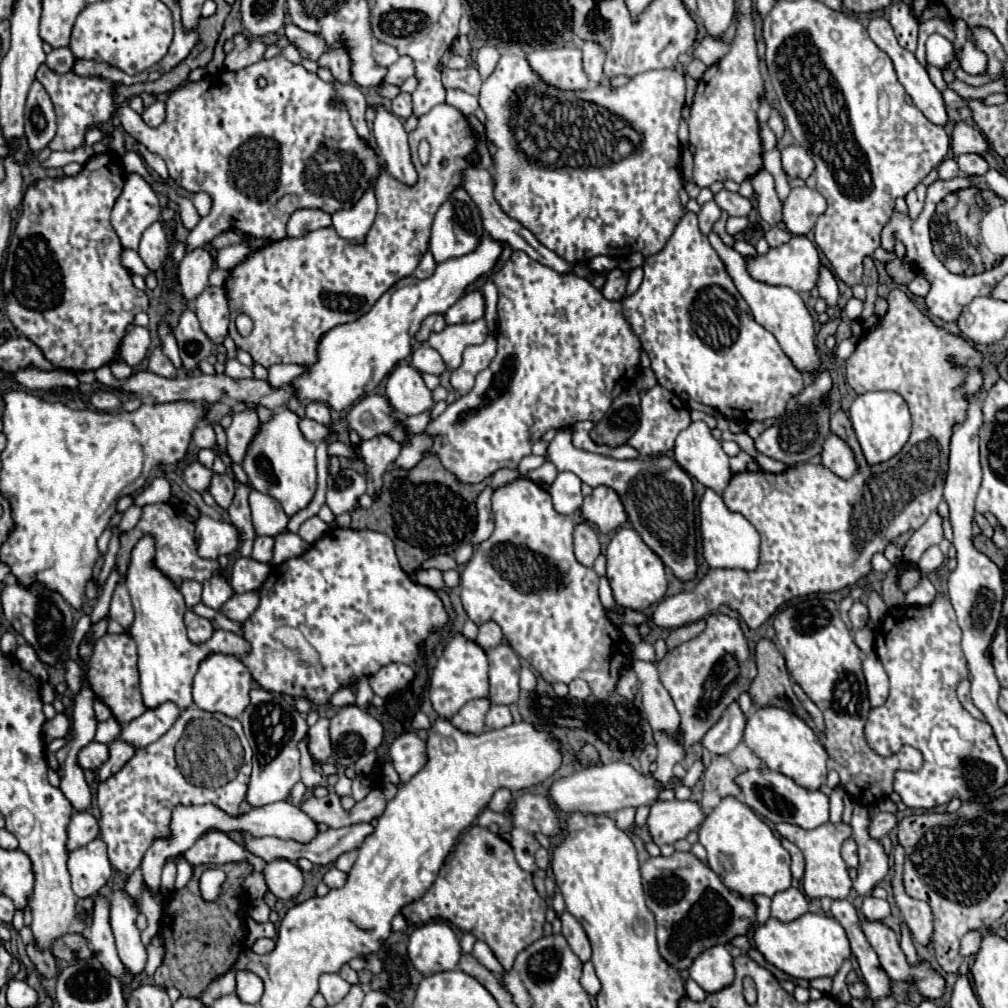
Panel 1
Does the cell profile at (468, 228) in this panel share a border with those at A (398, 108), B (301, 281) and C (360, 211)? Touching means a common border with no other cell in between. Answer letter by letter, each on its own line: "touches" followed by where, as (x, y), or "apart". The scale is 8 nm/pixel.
A: apart
B: touches (434, 216)
C: apart

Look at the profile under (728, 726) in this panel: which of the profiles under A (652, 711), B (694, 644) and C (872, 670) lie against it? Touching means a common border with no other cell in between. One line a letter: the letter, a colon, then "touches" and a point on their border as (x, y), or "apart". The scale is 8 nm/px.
A: apart
B: touches (717, 719)
C: apart

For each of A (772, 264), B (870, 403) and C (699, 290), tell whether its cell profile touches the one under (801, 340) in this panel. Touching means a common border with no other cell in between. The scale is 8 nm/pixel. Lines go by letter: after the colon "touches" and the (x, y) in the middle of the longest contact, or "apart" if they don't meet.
A: touches (769, 283)
B: apart
C: touches (750, 308)

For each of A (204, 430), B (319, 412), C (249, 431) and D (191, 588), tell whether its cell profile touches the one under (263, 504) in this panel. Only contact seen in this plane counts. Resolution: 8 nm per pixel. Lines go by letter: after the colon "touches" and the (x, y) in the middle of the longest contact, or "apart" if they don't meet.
A: apart
B: apart
C: apart
D: apart

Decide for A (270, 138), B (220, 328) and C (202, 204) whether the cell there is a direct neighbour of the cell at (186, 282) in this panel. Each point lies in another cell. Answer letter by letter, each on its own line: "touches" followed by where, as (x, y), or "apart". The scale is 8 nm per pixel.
A: touches (197, 247)
B: touches (200, 293)
C: apart

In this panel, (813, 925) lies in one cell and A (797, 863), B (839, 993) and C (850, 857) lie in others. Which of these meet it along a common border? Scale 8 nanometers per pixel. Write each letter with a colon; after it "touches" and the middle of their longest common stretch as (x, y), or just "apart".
A: apart
B: touches (840, 967)
C: apart

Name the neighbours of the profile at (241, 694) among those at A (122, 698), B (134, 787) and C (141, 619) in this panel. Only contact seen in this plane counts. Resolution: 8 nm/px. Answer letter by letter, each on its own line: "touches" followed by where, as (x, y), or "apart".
A: apart
B: touches (208, 710)
C: touches (201, 661)

